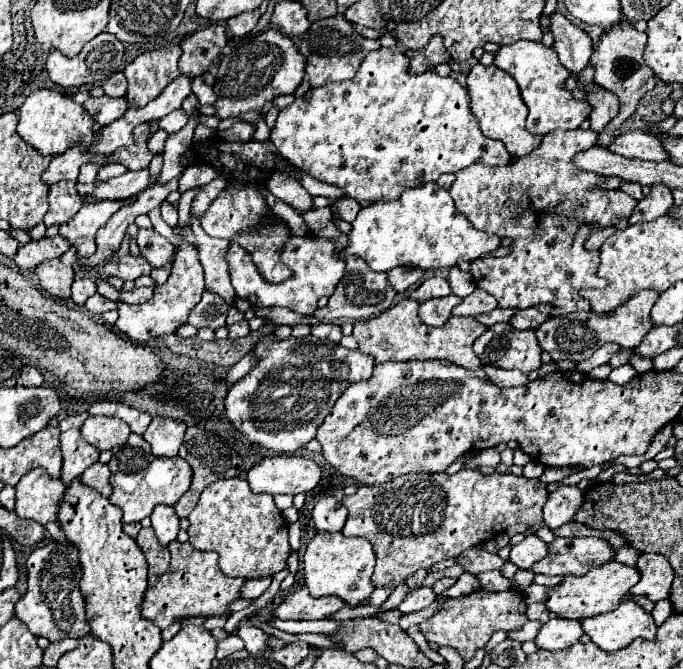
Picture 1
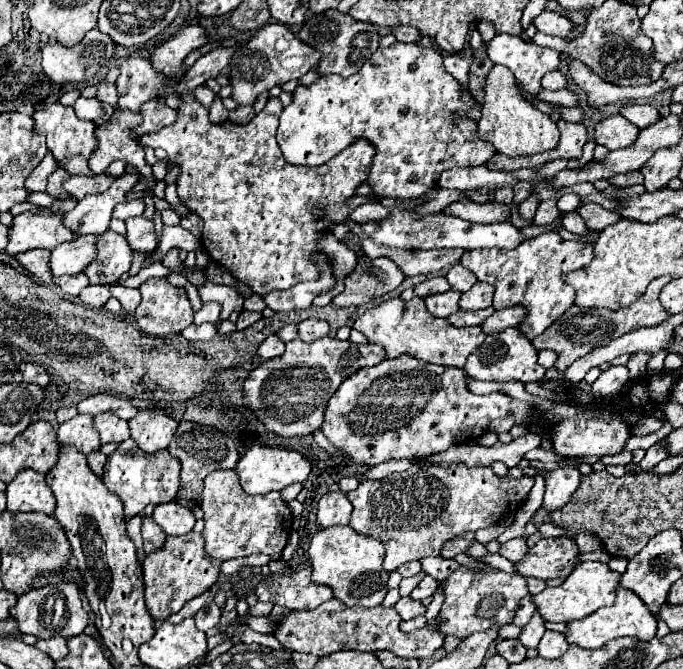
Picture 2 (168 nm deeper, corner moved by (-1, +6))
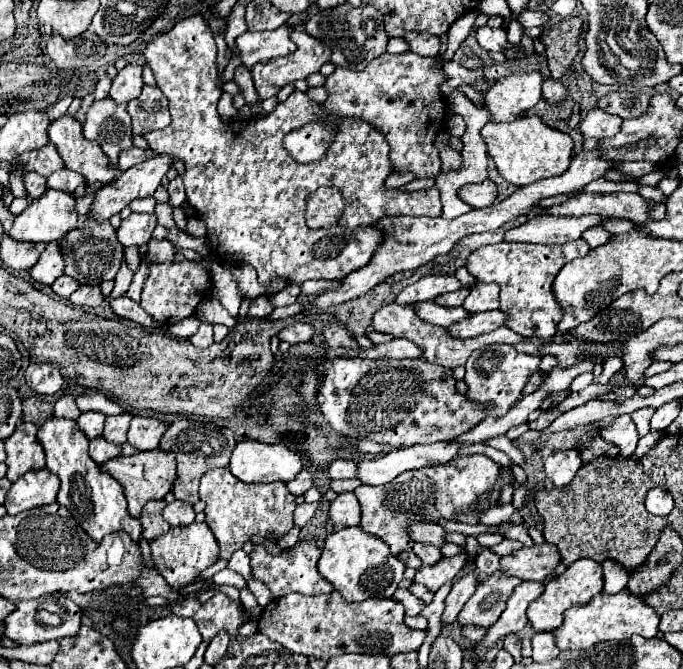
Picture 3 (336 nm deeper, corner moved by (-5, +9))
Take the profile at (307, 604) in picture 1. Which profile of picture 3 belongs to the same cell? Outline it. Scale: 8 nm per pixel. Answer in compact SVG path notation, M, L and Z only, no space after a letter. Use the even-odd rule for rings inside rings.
M305 540L299 542L297 546L283 550L279 556L269 554L263 546L255 546L255 550L249 554L251 558L251 568L253 568L253 576L257 580L261 580L273 594L273 598L283 598L291 592L303 594L303 596L317 596L317 594L329 594L333 592L333 584L327 582L319 572L317 572L317 560L319 560L319 548L315 546L315 542Z

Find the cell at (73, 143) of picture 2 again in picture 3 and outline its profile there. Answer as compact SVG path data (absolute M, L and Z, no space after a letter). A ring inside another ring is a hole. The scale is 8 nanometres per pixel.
M63 114L53 120L49 126L49 140L57 146L65 168L79 172L87 184L109 184L115 180L117 170L109 164L101 146L81 134L81 122L75 116Z

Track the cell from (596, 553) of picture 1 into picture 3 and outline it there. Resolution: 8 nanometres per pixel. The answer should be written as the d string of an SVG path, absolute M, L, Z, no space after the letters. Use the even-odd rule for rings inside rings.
M535 544L531 548L521 548L509 556L501 558L501 568L511 574L517 576L521 580L545 580L549 574L555 572L555 568L559 566L561 556L557 546L553 544Z

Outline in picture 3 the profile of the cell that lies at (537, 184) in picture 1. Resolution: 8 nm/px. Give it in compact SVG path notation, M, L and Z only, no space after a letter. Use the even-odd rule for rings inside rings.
M581 238L573 242L565 242L561 246L499 242L471 252L471 256L467 258L467 270L479 282L495 282L501 286L499 308L509 314L505 326L527 338L549 340L557 332L557 322L561 320L561 308L557 306L557 298L553 298L553 288L551 288L553 278L567 262L585 256L589 250L591 248Z

